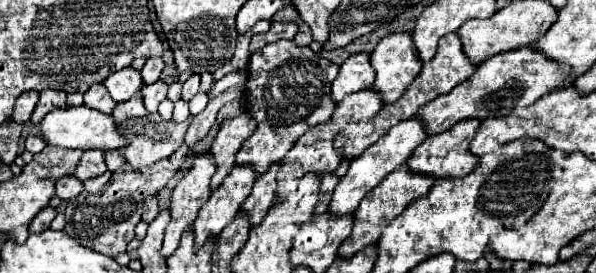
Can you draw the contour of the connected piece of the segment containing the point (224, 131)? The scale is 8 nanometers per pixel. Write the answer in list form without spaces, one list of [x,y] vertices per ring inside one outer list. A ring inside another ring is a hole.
[[[243,112],[241,116],[225,120],[221,124],[219,134],[211,144],[211,152],[217,160],[217,172],[211,178],[211,188],[217,188],[223,182],[223,178],[231,172],[231,168],[235,166],[237,148],[241,148],[243,140],[247,140],[255,128],[257,124],[253,124],[253,116],[249,116],[249,112]]]

